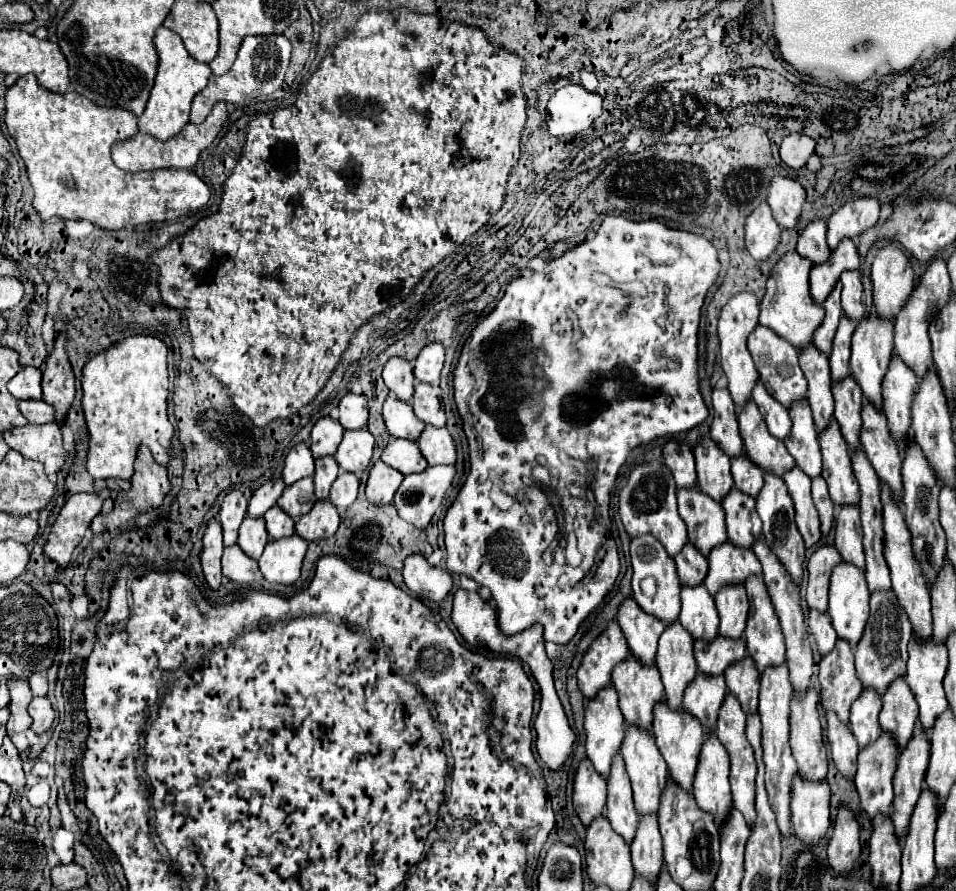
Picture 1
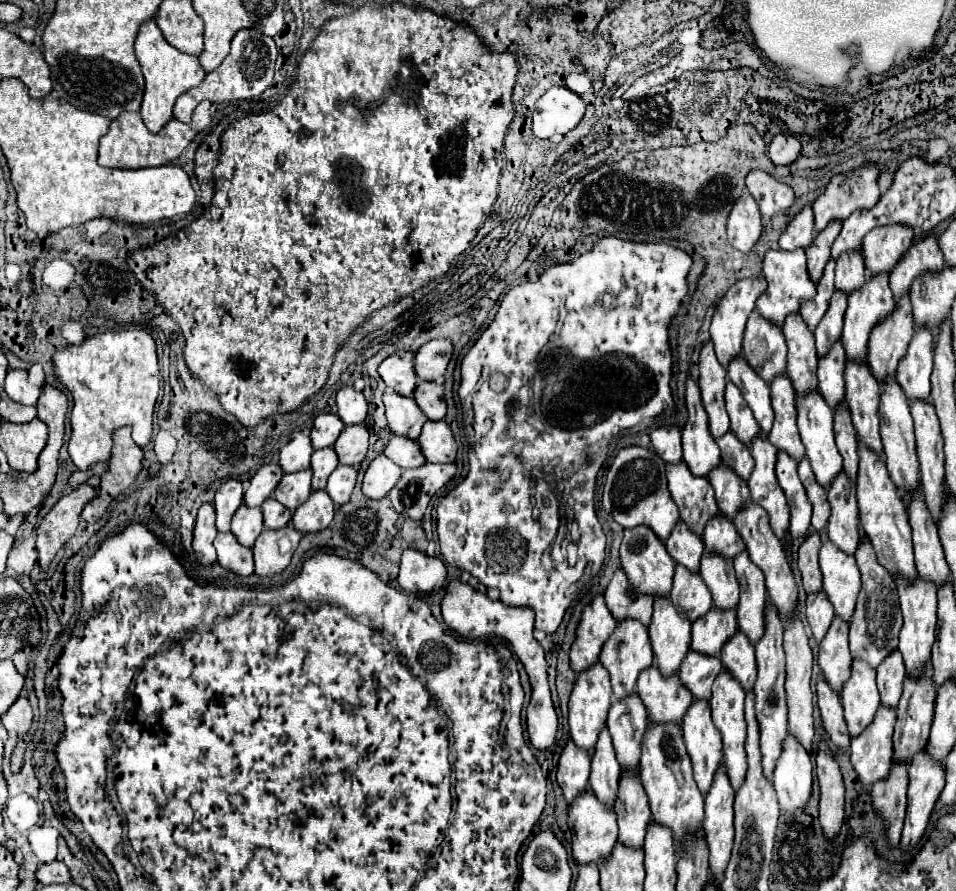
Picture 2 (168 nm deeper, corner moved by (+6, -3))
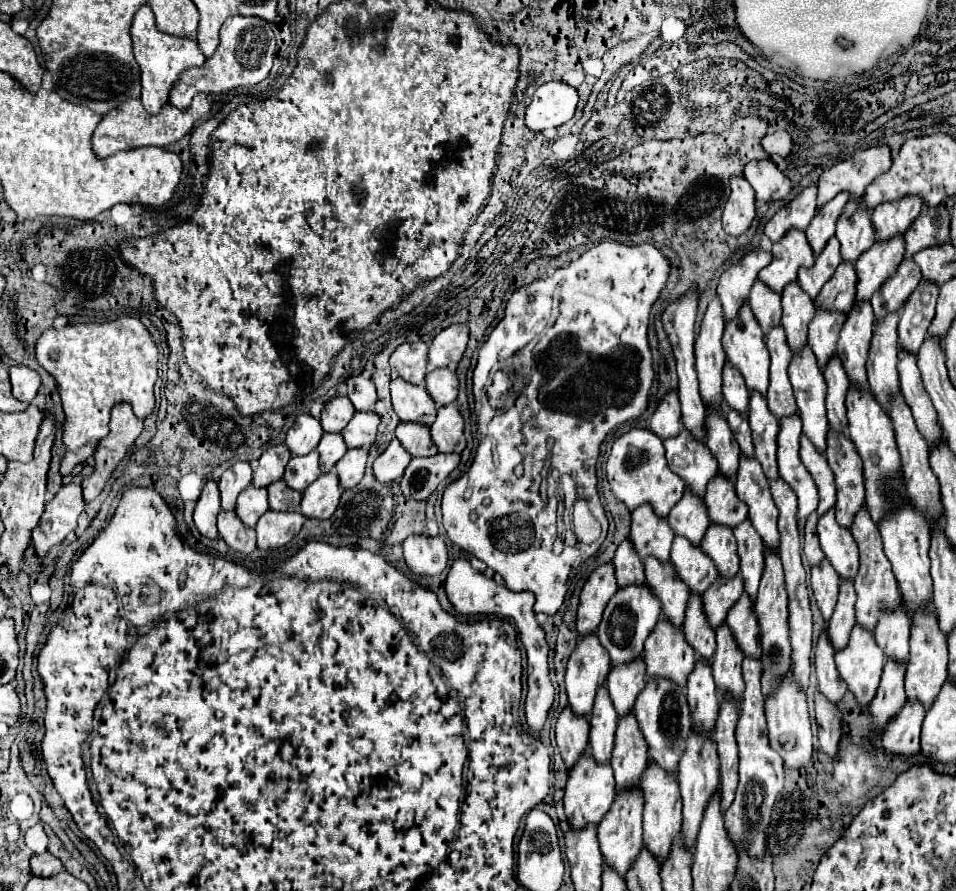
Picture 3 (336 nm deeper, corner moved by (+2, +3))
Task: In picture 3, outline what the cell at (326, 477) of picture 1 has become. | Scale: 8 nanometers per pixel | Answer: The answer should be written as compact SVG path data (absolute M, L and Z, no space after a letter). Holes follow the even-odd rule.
M323 434L321 442L317 446L317 452L321 456L321 472L327 474L347 452L343 436L341 434Z

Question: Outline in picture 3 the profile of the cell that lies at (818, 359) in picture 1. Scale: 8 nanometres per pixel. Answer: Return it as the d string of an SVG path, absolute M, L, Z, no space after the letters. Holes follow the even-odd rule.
M797 282L785 286L783 290L783 328L787 334L787 344L793 354L801 354L807 346L807 324L815 316L813 300L799 288Z

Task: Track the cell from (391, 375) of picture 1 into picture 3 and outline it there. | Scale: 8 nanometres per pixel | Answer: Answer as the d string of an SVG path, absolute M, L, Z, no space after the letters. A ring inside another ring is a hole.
M415 342L397 346L397 350L391 354L389 364L399 378L417 386L423 384L427 374L427 344Z

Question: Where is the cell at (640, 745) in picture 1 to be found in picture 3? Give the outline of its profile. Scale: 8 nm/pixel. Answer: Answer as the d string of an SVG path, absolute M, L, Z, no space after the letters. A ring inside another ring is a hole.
M637 658L631 664L611 668L607 676L607 690L611 694L619 718L631 714L635 698L643 692L643 686L645 686L645 666L641 658Z

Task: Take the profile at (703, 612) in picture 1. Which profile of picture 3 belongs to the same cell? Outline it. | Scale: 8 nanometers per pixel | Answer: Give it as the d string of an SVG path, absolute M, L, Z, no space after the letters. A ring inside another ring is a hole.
M675 538L671 548L671 564L675 566L679 578L687 584L689 594L705 594L707 588L717 580L711 558L707 558L701 548L691 546L685 538Z

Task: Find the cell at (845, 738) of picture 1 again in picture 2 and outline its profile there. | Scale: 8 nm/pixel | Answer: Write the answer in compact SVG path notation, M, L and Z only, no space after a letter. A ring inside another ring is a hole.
M823 676L817 678L815 692L817 692L817 704L821 710L823 726L825 726L829 740L839 748L849 748L849 732L847 732L839 694L835 694L835 690L827 684Z

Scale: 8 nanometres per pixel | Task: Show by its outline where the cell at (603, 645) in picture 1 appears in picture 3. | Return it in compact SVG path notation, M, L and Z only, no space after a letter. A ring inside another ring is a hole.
M613 564L599 566L581 590L581 602L577 610L577 632L581 638L595 634L603 618L607 602L615 596L617 582L613 574Z

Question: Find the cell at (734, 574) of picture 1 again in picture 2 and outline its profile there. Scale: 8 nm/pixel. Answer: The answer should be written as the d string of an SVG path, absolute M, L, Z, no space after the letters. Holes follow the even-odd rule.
M717 512L709 522L707 528L703 530L703 542L707 552L717 552L721 556L735 558L741 550L745 550L745 544L735 528L735 524Z

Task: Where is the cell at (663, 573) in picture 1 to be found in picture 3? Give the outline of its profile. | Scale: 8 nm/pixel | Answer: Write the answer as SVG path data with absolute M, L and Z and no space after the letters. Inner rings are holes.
M649 504L639 506L633 512L629 538L639 558L653 556L659 562L669 562L671 544L675 540L675 534L667 526L665 518L659 518Z

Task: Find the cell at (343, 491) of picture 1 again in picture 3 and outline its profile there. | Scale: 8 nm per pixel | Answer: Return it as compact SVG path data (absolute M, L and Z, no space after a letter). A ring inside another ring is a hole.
M361 448L347 450L347 454L335 466L335 472L339 476L339 484L343 490L357 486L361 482L363 472L365 472L365 464L367 464L367 450L361 450Z

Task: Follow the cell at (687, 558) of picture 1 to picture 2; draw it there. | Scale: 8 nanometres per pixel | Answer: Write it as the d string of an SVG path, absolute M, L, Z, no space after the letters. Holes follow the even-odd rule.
M679 520L675 524L673 532L665 540L665 546L667 546L667 552L671 554L671 558L675 562L683 564L691 572L699 572L699 560L705 552L703 540L699 534L689 530L689 526L683 520Z

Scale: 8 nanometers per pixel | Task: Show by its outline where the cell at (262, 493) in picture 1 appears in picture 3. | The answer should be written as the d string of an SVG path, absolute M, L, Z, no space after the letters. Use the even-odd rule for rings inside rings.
M285 444L267 446L257 460L257 468L253 472L253 486L267 488L271 482L281 480L289 458L291 458L291 452L287 450Z

